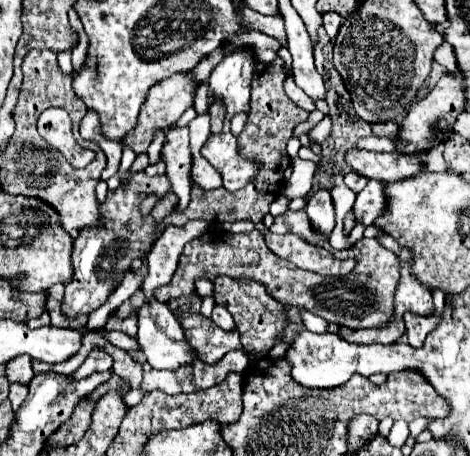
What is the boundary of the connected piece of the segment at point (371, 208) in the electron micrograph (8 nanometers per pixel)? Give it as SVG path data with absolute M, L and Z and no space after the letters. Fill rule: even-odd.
M369 180L369 184L357 194L357 200L353 204L353 212L357 222L363 222L365 226L373 224L379 214L387 212L387 192L385 192L385 184L379 180Z

